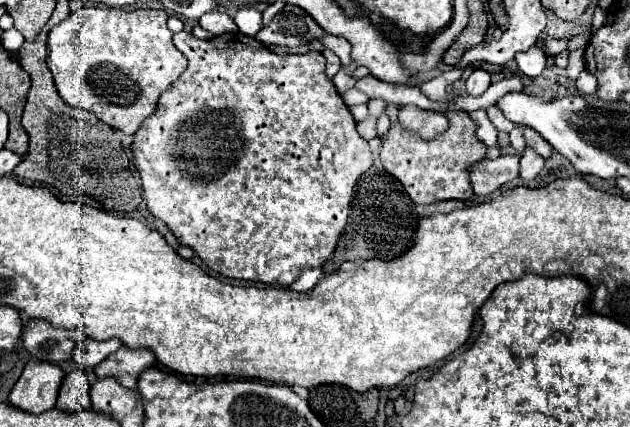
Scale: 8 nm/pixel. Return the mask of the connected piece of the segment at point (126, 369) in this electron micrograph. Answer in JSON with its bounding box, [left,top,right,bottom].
[94,346,156,390]

